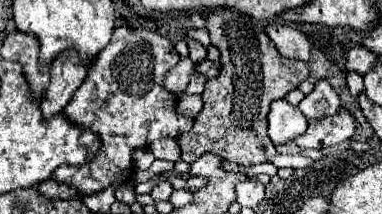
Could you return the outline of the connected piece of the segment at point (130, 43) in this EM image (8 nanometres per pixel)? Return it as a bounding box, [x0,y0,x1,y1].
[52,26,194,196]

